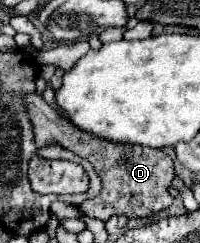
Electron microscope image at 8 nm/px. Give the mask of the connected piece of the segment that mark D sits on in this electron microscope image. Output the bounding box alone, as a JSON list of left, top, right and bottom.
[24,93,174,221]

